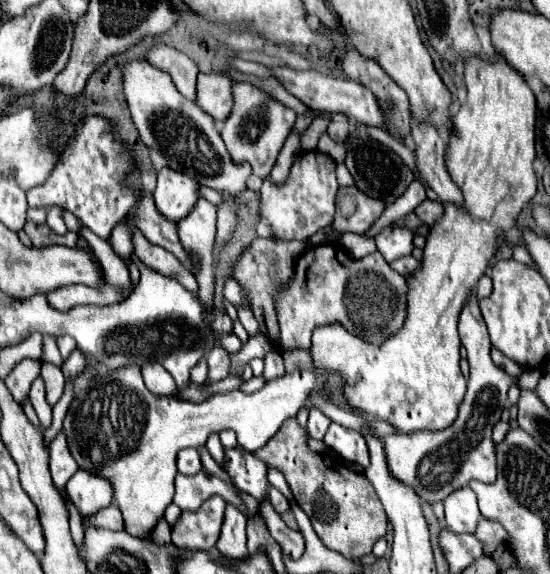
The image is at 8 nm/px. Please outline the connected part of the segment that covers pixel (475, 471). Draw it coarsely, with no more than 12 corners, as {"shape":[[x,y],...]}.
{"shape":[[476,294],[458,330],[468,392],[442,432],[382,438],[390,472],[430,504],[496,480],[508,388]]}

